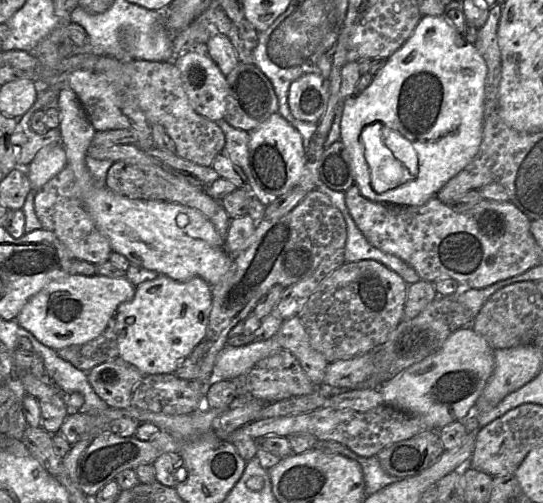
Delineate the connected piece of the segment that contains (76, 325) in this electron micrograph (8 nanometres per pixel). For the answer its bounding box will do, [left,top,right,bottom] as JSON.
[17,274,134,350]

